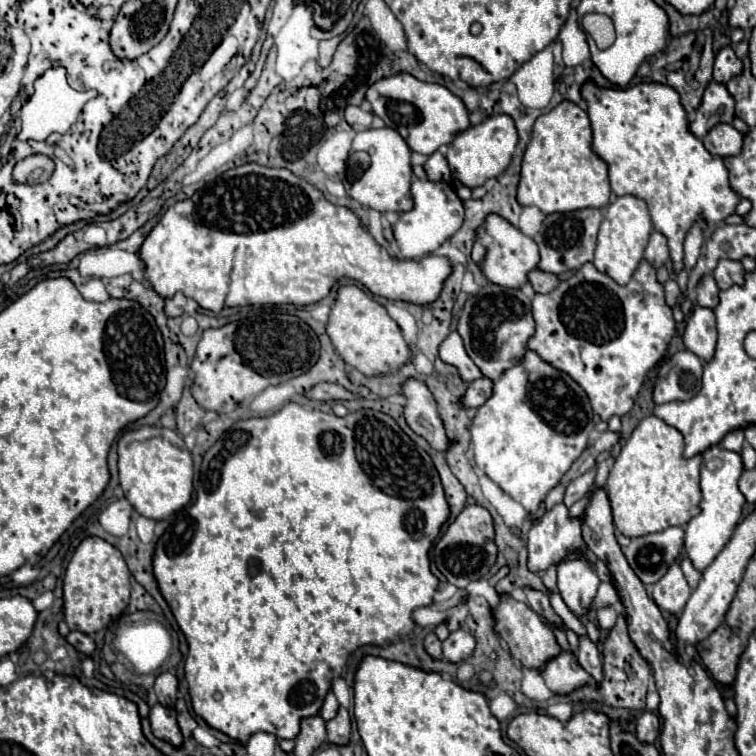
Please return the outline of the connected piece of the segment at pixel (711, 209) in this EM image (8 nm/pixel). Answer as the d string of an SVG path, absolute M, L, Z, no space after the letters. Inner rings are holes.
M587 80L581 88L581 96L587 102L587 114L591 118L593 152L605 160L609 168L611 190L617 196L633 194L647 200L653 226L667 236L671 260L675 272L679 272L683 268L683 240L693 222L697 218L705 218L707 226L713 226L715 222L721 222L733 214L733 208L739 202L739 196L729 186L729 172L723 164L723 158L711 154L703 142L689 132L679 94L671 86L641 82L631 88L599 88L595 82Z

